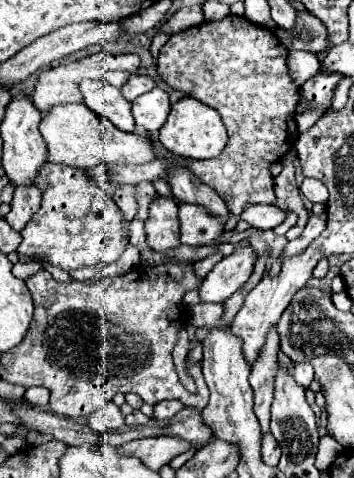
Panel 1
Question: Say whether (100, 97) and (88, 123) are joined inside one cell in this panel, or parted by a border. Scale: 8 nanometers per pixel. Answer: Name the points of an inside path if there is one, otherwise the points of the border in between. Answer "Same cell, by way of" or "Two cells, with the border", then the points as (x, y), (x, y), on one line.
Two cells, with the border (82, 102), (104, 122), (124, 132), (132, 133), (136, 130)

